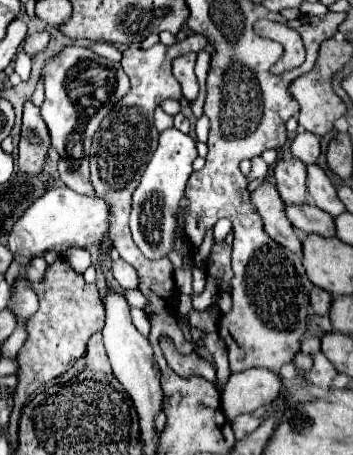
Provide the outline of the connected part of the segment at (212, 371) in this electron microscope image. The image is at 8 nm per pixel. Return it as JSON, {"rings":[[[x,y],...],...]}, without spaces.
{"rings":[[[160,337],[160,349],[170,365],[170,369],[176,373],[176,375],[182,375],[182,377],[190,377],[190,375],[200,375],[204,379],[208,379],[210,383],[217,383],[216,367],[206,361],[204,357],[192,353],[192,355],[182,355],[176,351],[174,343],[170,337]]]}

